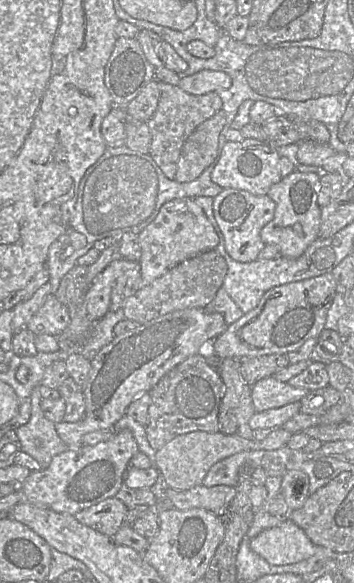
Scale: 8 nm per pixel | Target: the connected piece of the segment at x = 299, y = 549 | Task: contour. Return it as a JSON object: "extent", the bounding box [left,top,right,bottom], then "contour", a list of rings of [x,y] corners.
{"extent":[250,518,317,566],"contour":[[[288,518],[274,528],[260,532],[250,541],[251,550],[269,564],[283,566],[312,557],[317,546]]]}

